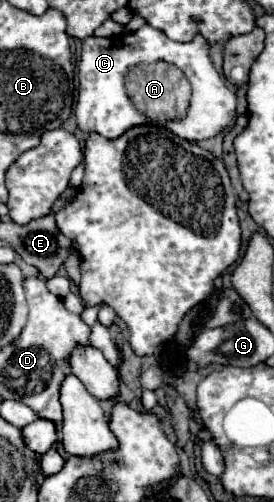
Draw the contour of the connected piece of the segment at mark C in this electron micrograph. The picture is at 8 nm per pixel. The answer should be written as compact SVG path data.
M144 24L136 32L122 32L120 36L112 36L112 38L90 36L84 40L80 66L78 66L78 78L80 78L78 104L74 110L78 128L84 132L102 134L104 138L112 138L112 140L122 136L122 132L134 128L136 118L138 120L142 118L136 112L132 100L126 96L124 74L130 66L136 66L140 62L154 62L154 60L166 60L178 66L186 74L188 82L192 84L192 100L190 100L188 114L184 120L168 122L170 132L174 132L176 136L188 142L200 142L206 138L214 138L236 118L236 94L228 90L224 78L214 68L210 60L208 40L198 34L190 42L174 42L162 30Z

